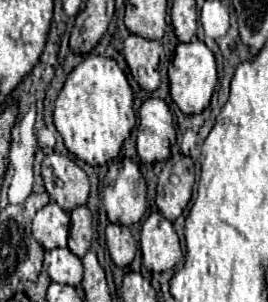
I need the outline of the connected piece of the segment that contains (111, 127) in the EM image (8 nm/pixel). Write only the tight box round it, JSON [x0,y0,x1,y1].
[56,54,136,166]

